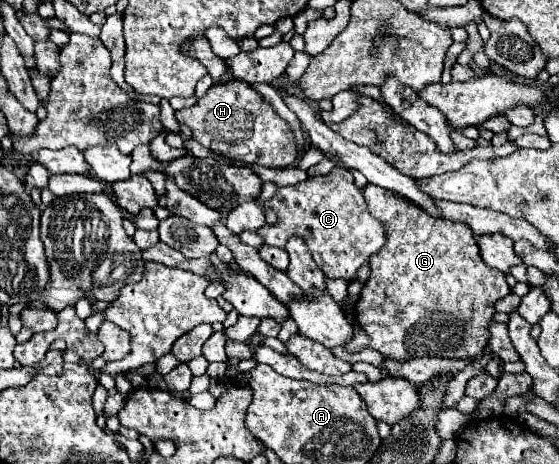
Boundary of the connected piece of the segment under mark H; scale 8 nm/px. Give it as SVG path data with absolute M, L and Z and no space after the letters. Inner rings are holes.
M236 79L212 85L196 105L176 111L176 121L188 125L196 141L206 149L232 159L258 163L270 169L284 169L296 161L296 147L286 121L278 117L250 85Z

